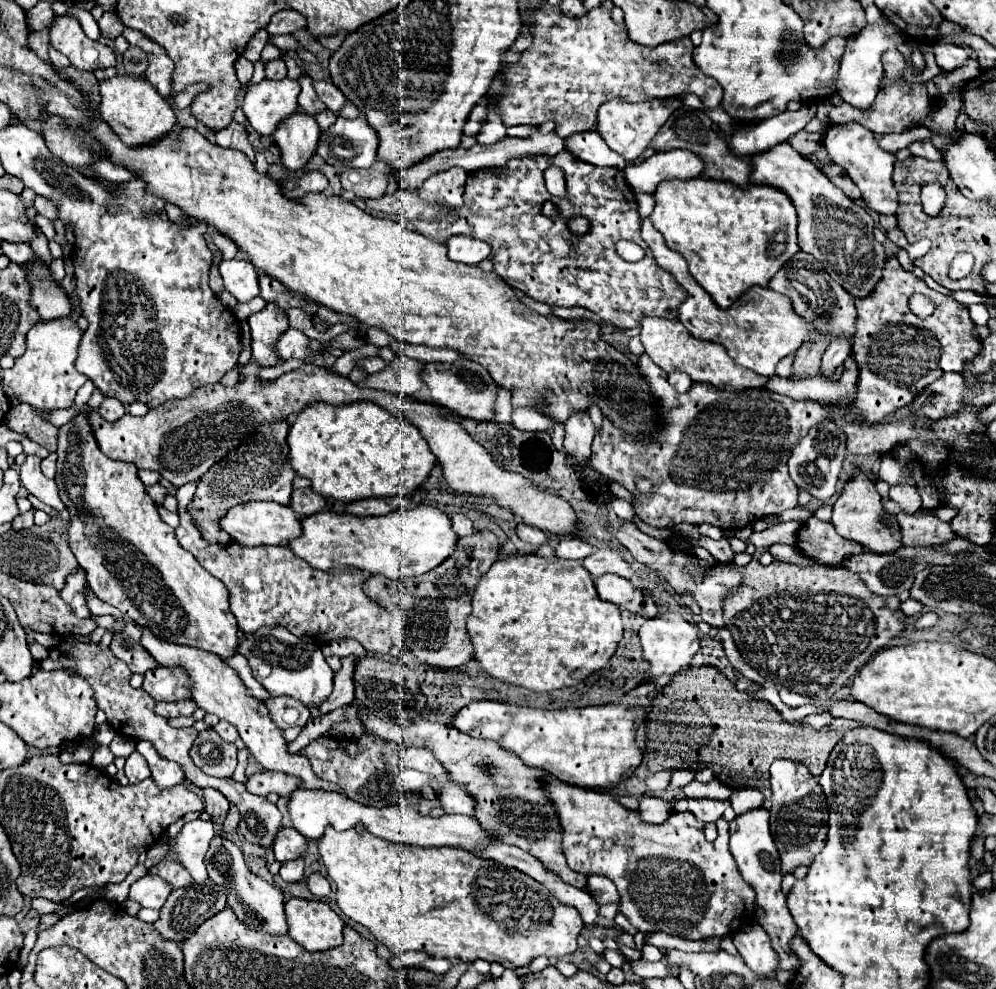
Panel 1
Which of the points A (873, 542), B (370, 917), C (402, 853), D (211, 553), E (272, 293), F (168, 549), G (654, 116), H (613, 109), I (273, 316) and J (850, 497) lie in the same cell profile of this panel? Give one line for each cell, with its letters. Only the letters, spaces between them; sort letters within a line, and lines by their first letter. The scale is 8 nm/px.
A J
B C
D
E
F
G H
I

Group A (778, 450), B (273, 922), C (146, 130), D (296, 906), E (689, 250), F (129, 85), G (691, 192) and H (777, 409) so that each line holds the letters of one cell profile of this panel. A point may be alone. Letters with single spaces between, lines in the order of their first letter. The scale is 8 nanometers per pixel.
A H
B
C F
D
E G

